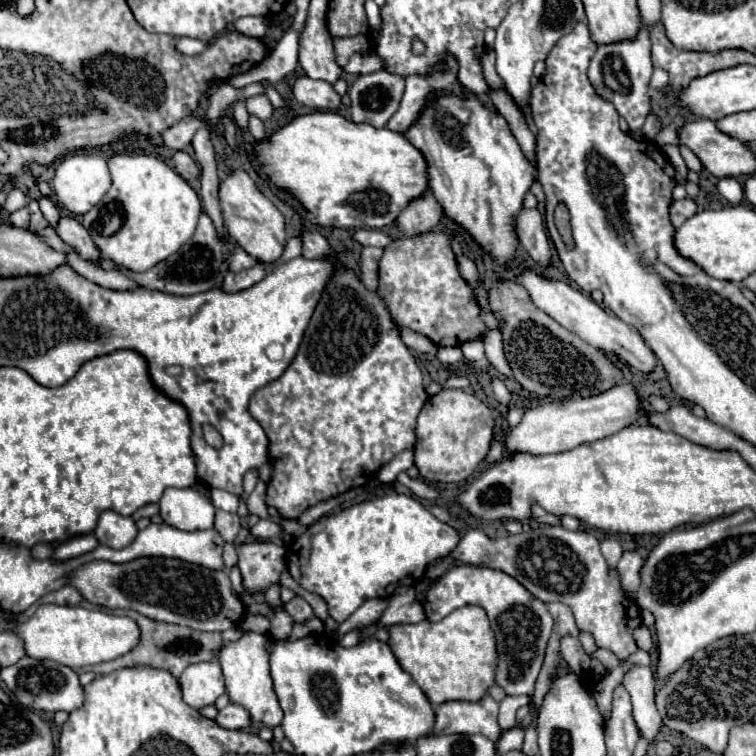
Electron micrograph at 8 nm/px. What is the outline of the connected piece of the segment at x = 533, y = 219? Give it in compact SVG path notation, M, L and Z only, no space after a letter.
M521 208L515 216L515 234L519 244L529 252L529 256L539 262L541 266L547 266L551 260L551 248L549 248L549 236L545 230L543 216L537 210Z

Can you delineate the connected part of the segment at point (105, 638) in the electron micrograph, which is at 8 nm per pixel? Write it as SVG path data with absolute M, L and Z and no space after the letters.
M41 604L27 622L17 624L17 634L25 640L25 650L31 658L55 660L69 668L115 660L115 656L123 656L139 644L139 626L129 616L59 604Z

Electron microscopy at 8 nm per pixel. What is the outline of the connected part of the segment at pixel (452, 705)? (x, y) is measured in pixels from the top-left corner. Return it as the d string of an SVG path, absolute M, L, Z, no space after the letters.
M485 696L477 702L443 702L435 712L433 734L483 734L497 742L501 736L497 712L499 704L491 696Z

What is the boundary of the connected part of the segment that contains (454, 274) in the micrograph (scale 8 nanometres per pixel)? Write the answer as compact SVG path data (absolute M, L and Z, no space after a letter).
M443 232L395 238L379 262L377 292L397 324L427 336L437 346L461 346L471 340L483 340L489 334L483 308L477 304L473 288L461 278L449 236Z

